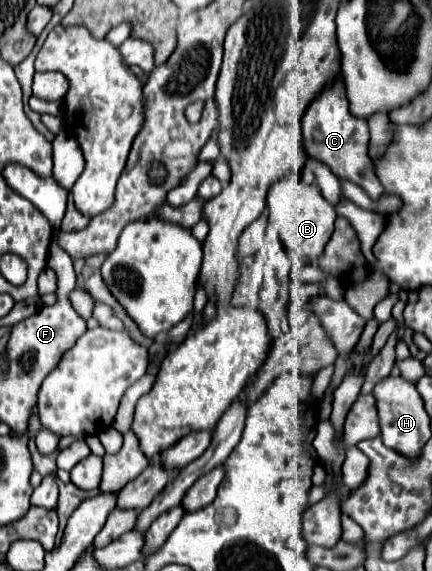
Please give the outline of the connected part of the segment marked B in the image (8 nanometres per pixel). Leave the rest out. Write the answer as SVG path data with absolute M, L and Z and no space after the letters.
M293 178L279 180L273 184L267 196L267 212L269 220L277 222L281 242L291 258L291 264L311 264L321 258L325 244L329 242L329 236L333 234L333 224L335 224L335 208L321 196L319 188L315 184L303 186L301 182L295 182Z

